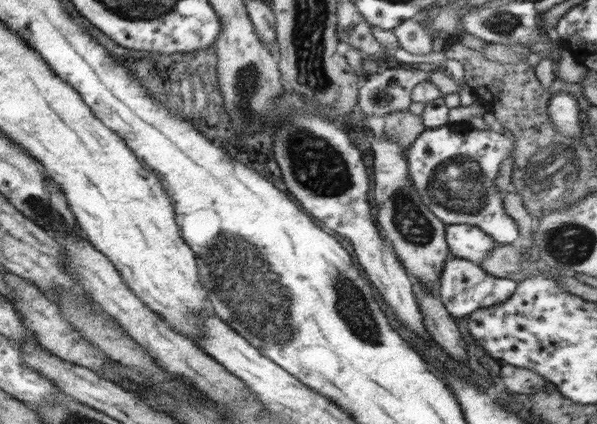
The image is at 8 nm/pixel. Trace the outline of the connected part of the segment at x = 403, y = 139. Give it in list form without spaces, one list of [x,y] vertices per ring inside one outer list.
[[[410,110],[395,111],[385,117],[384,132],[386,136],[400,144],[407,152],[425,129],[421,115],[415,116],[411,114]]]

